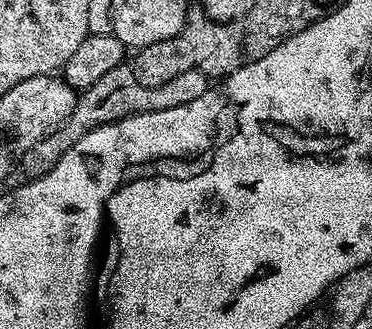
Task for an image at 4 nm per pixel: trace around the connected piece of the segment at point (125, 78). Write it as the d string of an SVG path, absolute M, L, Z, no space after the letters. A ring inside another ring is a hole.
M128 63L115 66L115 70L107 70L107 74L99 78L99 82L95 82L78 95L75 110L71 118L67 118L67 122L63 122L51 134L47 134L39 142L35 142L20 153L21 168L29 178L46 176L57 165L59 158L63 158L63 154L67 154L67 150L71 150L71 146L75 146L75 142L83 138L83 134L135 114L171 110L171 106L187 106L195 102L195 98L207 94L209 87L211 87L210 77L199 70L187 70L187 74L179 74L179 78L171 78L171 82L163 82L163 86L143 86L143 82L135 78L132 67Z

